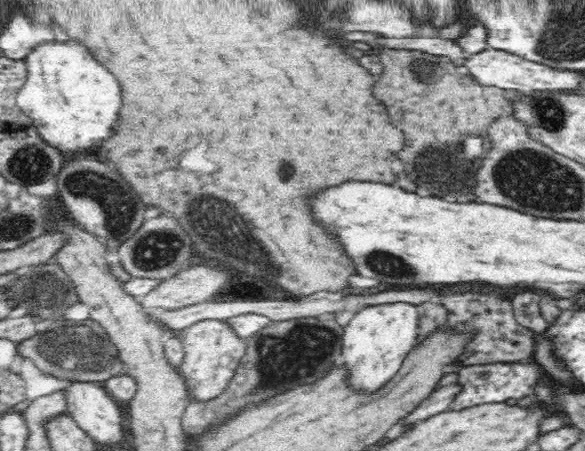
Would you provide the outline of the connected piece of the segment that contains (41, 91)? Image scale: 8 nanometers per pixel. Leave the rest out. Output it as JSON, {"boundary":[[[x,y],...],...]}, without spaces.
{"boundary":[[[52,41],[36,45],[26,57],[27,80],[18,90],[17,105],[30,117],[43,141],[60,151],[66,160],[98,156],[98,149],[108,137],[112,121],[116,121],[116,109],[120,109],[120,85],[116,85],[110,73],[86,46],[79,41]]]}

